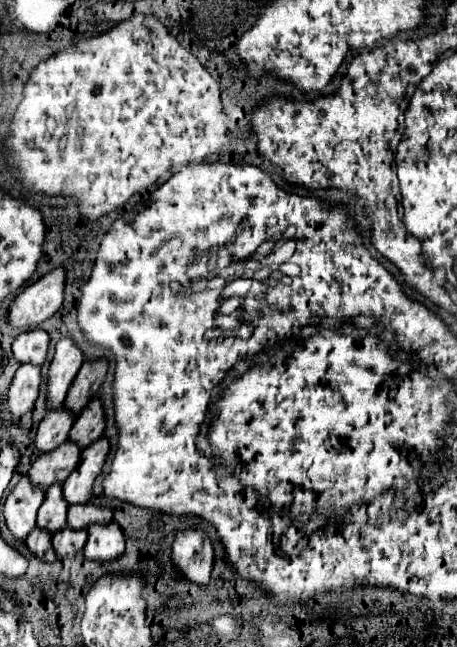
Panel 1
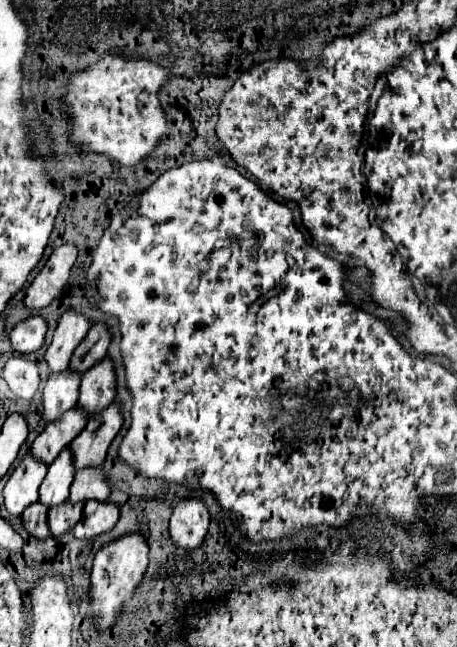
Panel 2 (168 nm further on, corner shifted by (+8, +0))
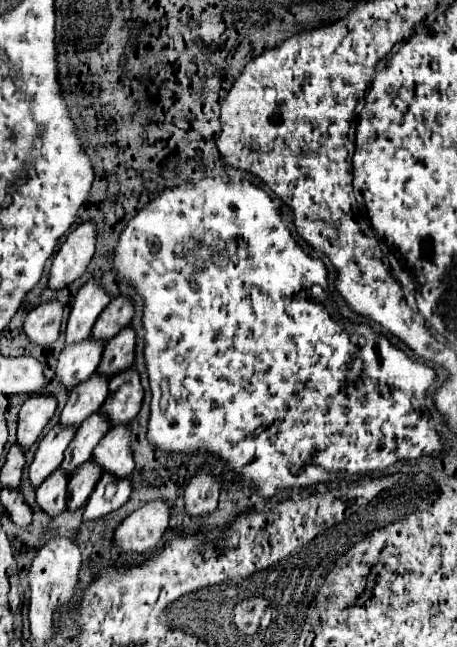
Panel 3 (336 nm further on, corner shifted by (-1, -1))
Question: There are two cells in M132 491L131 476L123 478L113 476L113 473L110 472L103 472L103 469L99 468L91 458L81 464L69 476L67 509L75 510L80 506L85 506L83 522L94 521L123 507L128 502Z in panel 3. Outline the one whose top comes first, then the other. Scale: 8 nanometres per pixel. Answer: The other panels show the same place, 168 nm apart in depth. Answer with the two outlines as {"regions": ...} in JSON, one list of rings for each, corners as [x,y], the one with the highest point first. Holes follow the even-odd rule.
{"regions":[[[[93,458],[81,464],[75,472],[71,473],[68,481],[67,509],[75,510],[85,506],[88,497],[96,488],[96,482],[100,480],[103,469],[93,462]]],[[[102,472],[91,497],[86,500],[83,522],[101,519],[111,511],[120,509],[128,502],[132,491],[131,476],[123,478]]]]}

